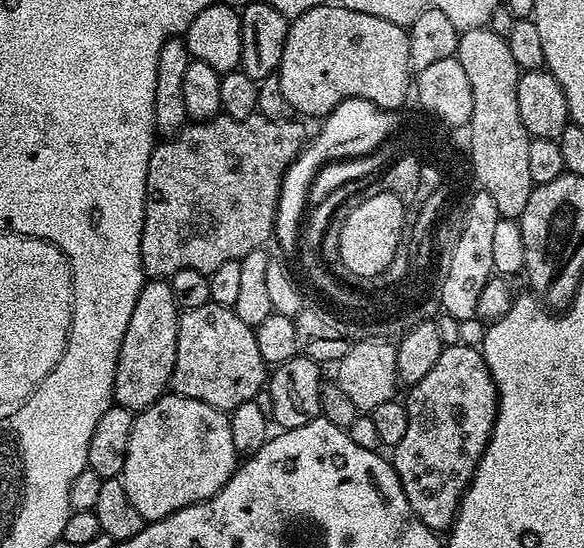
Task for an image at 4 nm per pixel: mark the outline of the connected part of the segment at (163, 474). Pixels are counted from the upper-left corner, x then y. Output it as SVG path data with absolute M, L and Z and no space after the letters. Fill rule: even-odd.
M166 395L134 416L131 443L127 443L127 459L123 463L119 480L127 491L127 499L131 499L131 504L135 506L135 511L139 511L139 515L143 515L148 523L215 496L231 479L238 464L239 454L235 451L235 443L231 443L229 418L222 410L199 399Z

